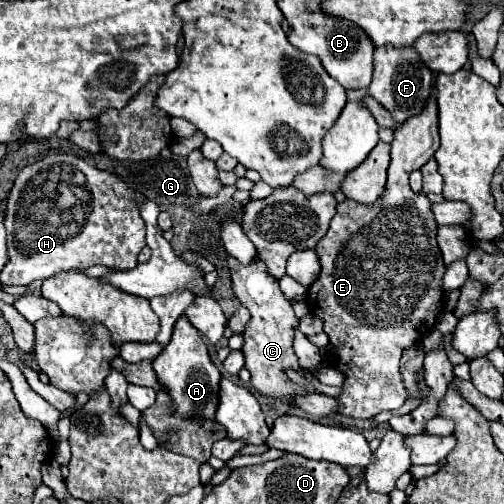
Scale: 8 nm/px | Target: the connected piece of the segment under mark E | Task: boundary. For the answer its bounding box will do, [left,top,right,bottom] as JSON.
[307,85,445,419]

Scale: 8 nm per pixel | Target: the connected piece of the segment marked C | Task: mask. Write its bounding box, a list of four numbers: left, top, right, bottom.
[227,257,319,407]

